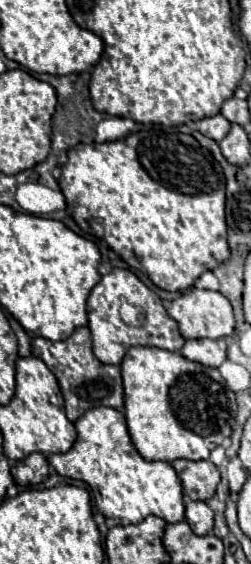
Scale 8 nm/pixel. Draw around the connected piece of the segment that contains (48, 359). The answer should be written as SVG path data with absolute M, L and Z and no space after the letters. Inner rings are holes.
M87 326L77 328L63 342L51 342L47 338L33 338L31 348L33 348L33 356L41 358L49 366L49 370L57 376L59 388L61 388L63 398L65 398L67 418L71 422L79 420L87 410L91 410L95 406L111 406L119 412L125 410L121 368L119 366L107 366L95 358L93 348L91 348L91 332Z

